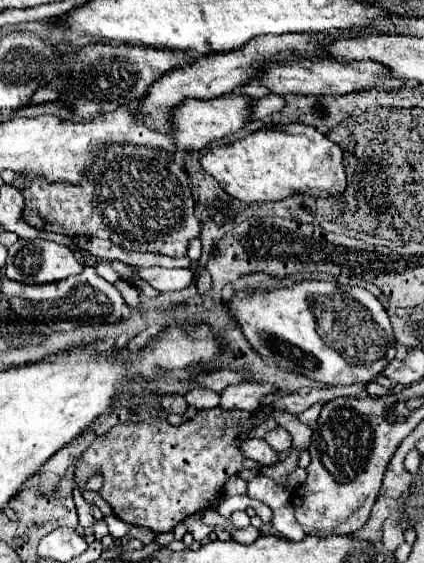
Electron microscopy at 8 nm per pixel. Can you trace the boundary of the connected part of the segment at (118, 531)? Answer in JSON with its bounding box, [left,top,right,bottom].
[104,515,132,539]

